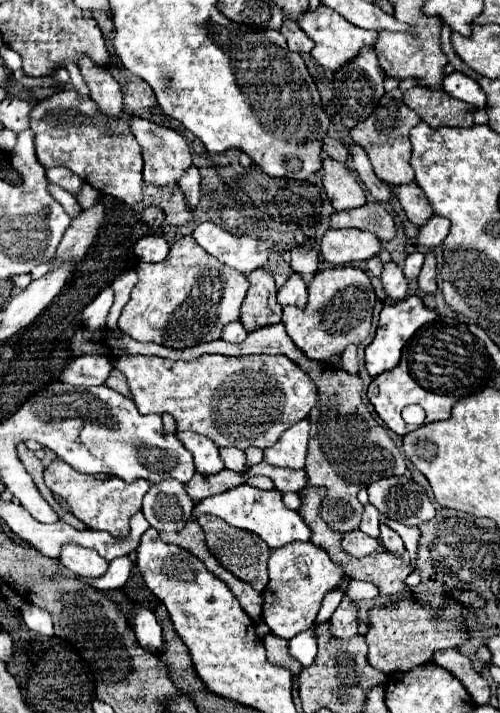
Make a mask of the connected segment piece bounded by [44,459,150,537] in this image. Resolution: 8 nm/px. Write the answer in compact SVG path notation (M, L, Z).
M52 461L50 467L46 467L44 471L44 483L52 493L58 493L68 505L70 511L88 527L88 529L98 529L98 531L108 531L112 537L126 537L130 533L130 517L134 513L138 513L142 509L142 499L150 489L150 483L144 479L138 479L136 483L126 483L120 477L112 477L112 475L86 475L86 473L78 473L76 469L72 469L68 463L64 461Z

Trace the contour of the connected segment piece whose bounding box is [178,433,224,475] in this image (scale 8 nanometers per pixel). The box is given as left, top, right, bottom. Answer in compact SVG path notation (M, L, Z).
M178 433L178 437L184 443L184 447L194 455L196 471L210 475L210 473L220 473L224 469L224 463L220 459L220 449L216 447L216 443L212 443L212 439L196 433Z

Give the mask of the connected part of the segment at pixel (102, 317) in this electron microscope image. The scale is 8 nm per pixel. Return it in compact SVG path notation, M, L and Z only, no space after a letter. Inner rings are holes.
M106 287L90 305L86 305L86 309L82 311L82 321L86 327L92 329L100 329L106 325L106 315L112 307L112 299L114 299L114 291L112 287Z

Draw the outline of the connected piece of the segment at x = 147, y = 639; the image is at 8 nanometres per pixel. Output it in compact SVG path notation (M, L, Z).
M134 607L132 613L134 613L132 621L134 621L138 643L148 651L160 653L164 649L164 639L154 613L150 609L138 609L138 607Z

